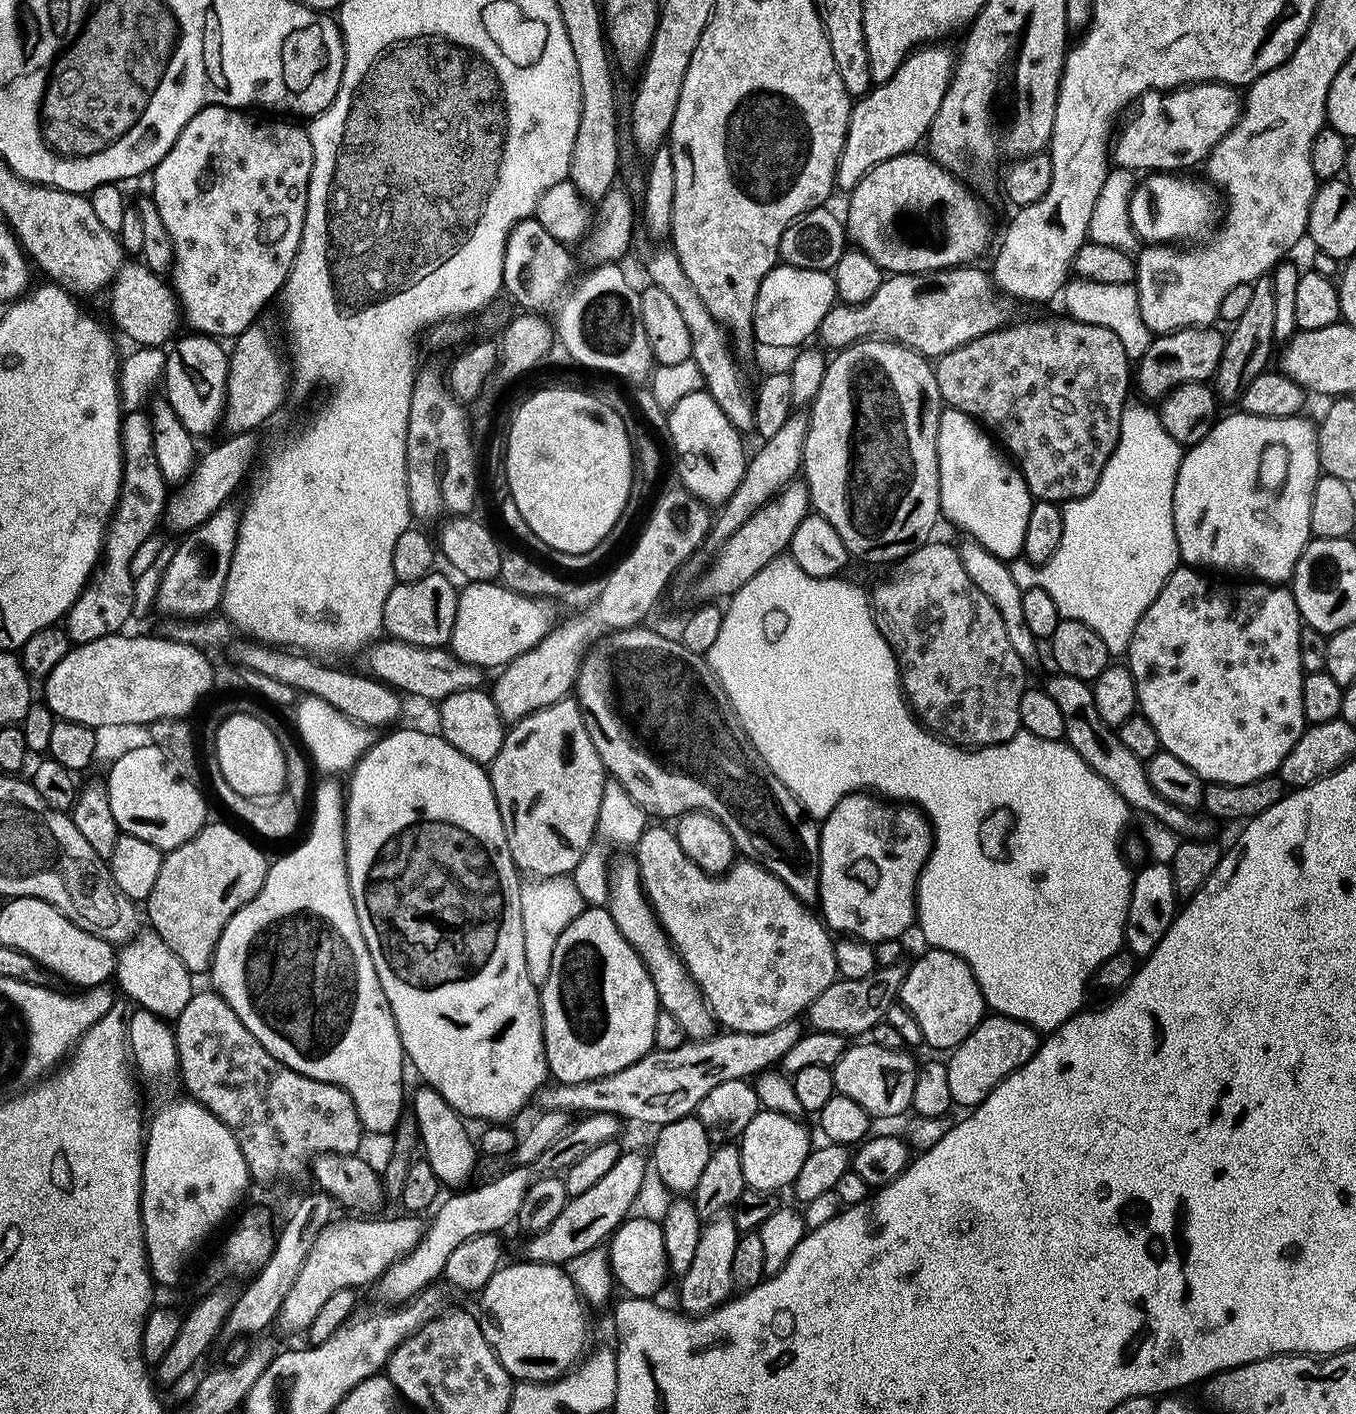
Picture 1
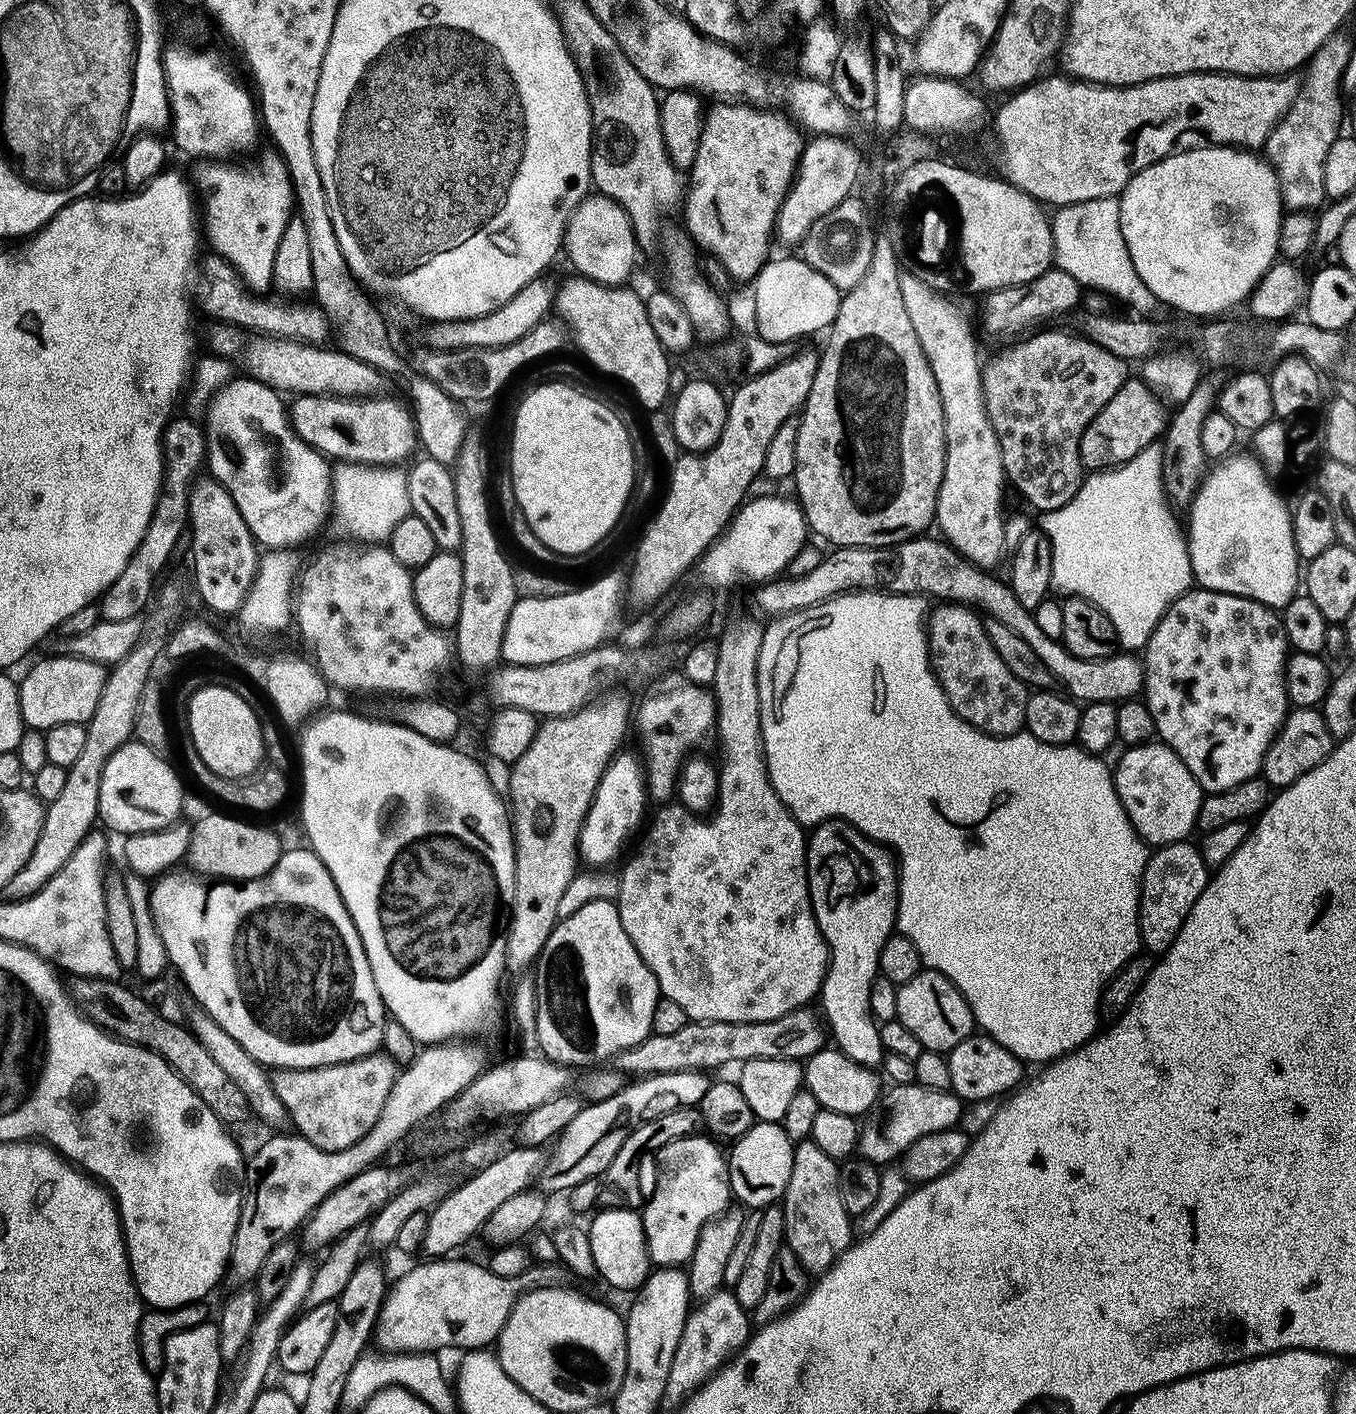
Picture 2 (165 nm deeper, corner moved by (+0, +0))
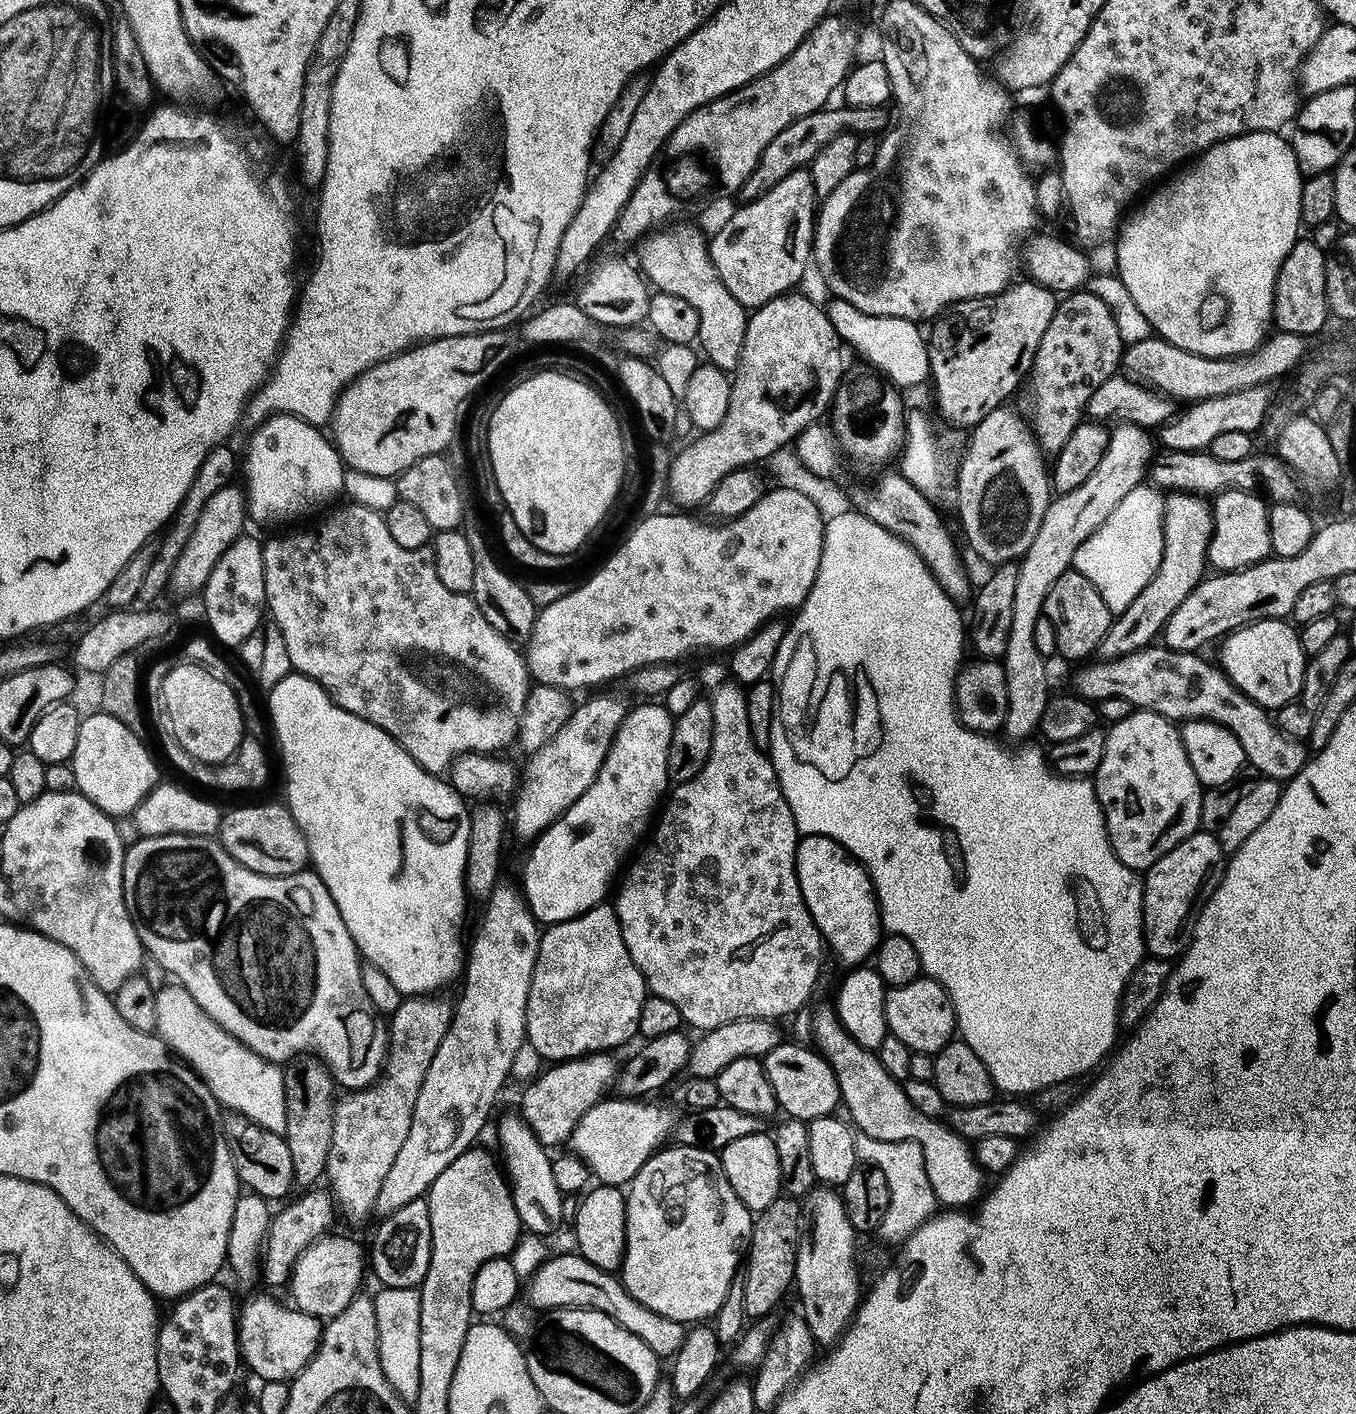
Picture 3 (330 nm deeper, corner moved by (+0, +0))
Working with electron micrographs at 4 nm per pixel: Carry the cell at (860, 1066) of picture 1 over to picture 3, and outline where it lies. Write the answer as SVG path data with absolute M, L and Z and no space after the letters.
M782 1042L763 1056L762 1063L776 1094L777 1105L785 1108L788 1111L785 1113L791 1119L807 1122L819 1116L833 1115L837 1111L841 1099L836 1075L815 1047Z

